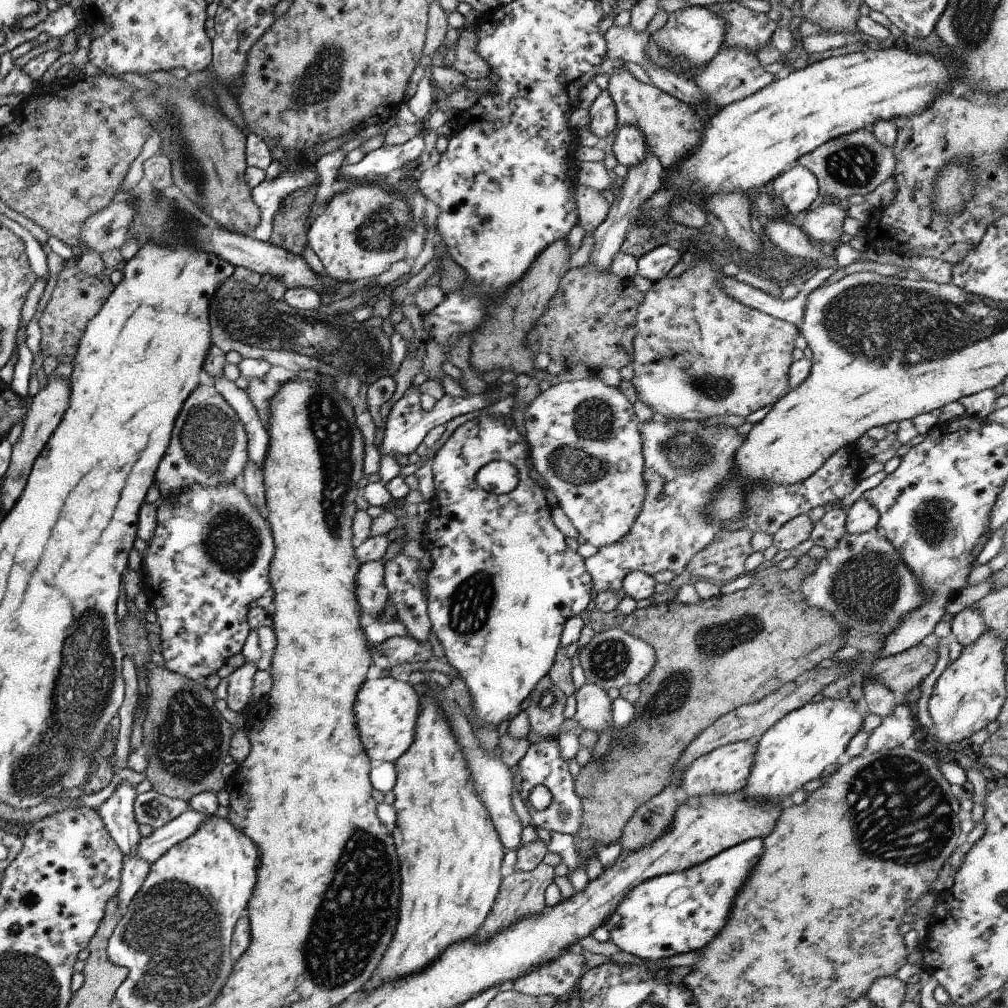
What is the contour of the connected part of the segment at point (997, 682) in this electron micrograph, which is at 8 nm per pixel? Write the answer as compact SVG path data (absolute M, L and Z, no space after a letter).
M987 631L974 644L963 647L956 660L941 672L927 702L935 741L943 746L958 744L986 728L1000 714L1006 698L1004 688L1003 648L1005 639Z

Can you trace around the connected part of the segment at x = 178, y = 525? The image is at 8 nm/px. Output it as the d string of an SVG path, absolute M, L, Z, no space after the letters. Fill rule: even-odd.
M240 481L214 486L194 483L159 504L155 532L141 556L140 576L145 589L161 597L153 611L161 629L160 648L166 670L191 681L202 681L216 674L227 658L241 653L250 630L246 620L248 606L270 587L268 569L273 554L270 526L249 503Z

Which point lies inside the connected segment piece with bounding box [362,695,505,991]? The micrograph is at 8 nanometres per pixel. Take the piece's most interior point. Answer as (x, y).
(449, 854)

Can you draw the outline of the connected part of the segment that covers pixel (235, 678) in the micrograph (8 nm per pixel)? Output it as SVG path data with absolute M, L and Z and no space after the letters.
M244 662L235 672L229 674L227 696L224 699L229 711L242 713L251 701L252 677L256 670L255 664Z

